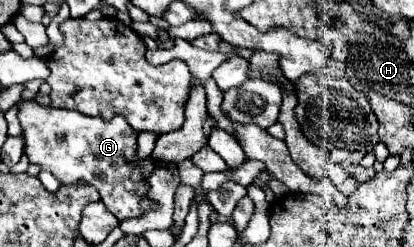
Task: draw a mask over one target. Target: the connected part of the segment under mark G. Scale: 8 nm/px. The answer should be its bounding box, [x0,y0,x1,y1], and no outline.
[18,99,152,221]

